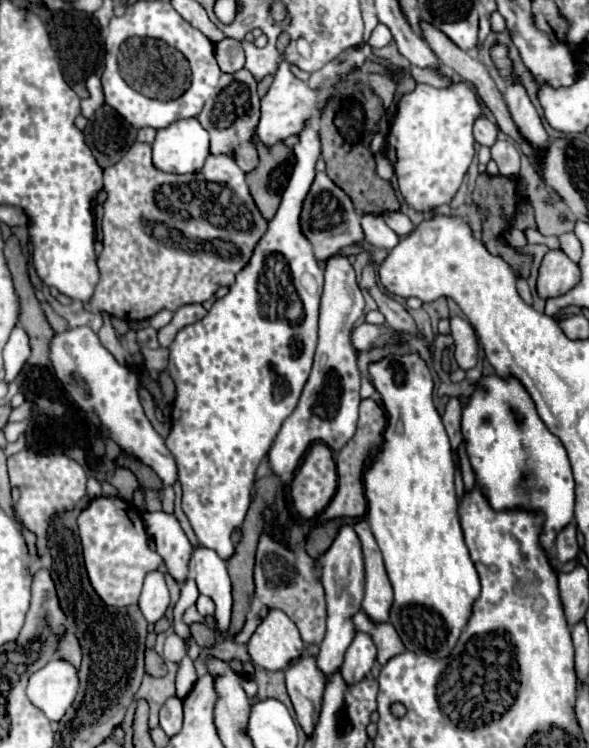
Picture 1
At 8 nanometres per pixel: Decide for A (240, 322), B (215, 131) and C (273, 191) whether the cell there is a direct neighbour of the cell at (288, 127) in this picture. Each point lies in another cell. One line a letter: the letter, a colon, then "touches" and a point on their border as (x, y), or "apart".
A: touches (303, 124)
B: touches (255, 124)
C: touches (270, 146)

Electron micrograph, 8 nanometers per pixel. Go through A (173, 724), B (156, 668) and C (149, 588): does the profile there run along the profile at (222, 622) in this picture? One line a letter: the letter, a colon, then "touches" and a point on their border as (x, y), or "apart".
A: apart
B: apart
C: apart

